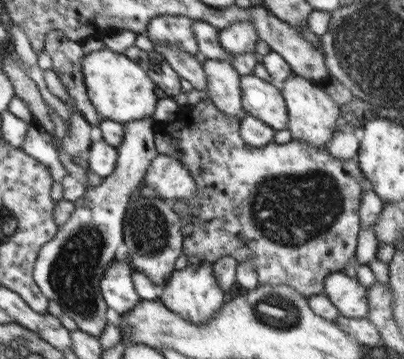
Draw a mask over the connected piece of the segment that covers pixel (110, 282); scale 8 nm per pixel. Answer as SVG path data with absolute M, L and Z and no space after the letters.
M119 256L110 262L101 278L101 293L106 306L119 314L129 313L139 304L131 276L134 271L126 256Z

